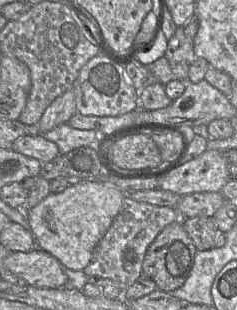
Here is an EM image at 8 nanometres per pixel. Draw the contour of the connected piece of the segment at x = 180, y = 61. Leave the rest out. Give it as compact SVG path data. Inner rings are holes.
M177 27L168 40L164 56L170 64L173 78L187 81L189 68L196 56L193 51L193 40L184 34L183 27Z

